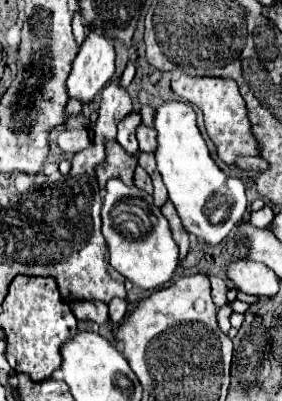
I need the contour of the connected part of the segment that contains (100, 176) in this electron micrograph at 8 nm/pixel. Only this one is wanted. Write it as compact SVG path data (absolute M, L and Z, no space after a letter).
M113 141L107 145L107 159L103 165L97 167L97 181L99 187L105 189L105 183L113 177L121 179L125 185L133 185L133 171L137 165L137 157L131 157L123 151L123 147Z

